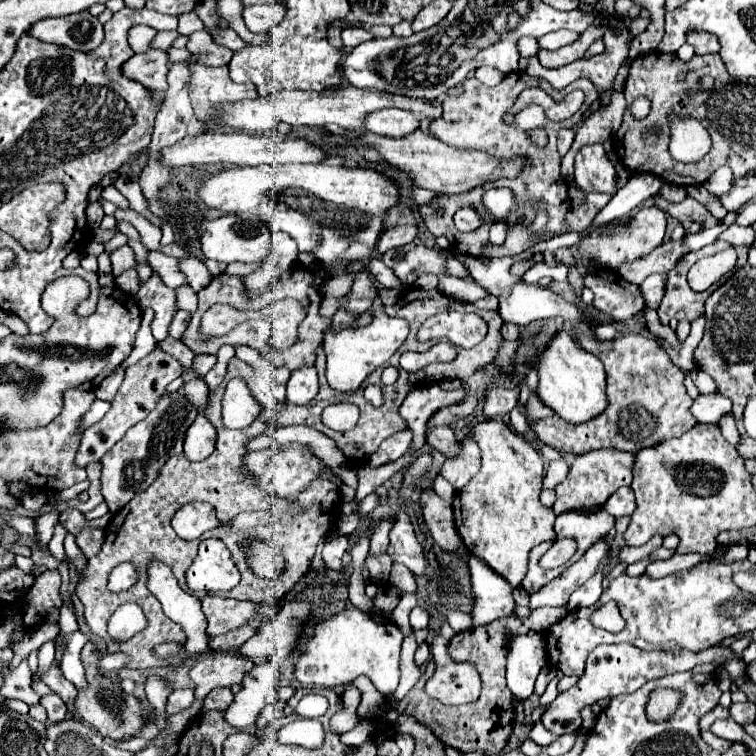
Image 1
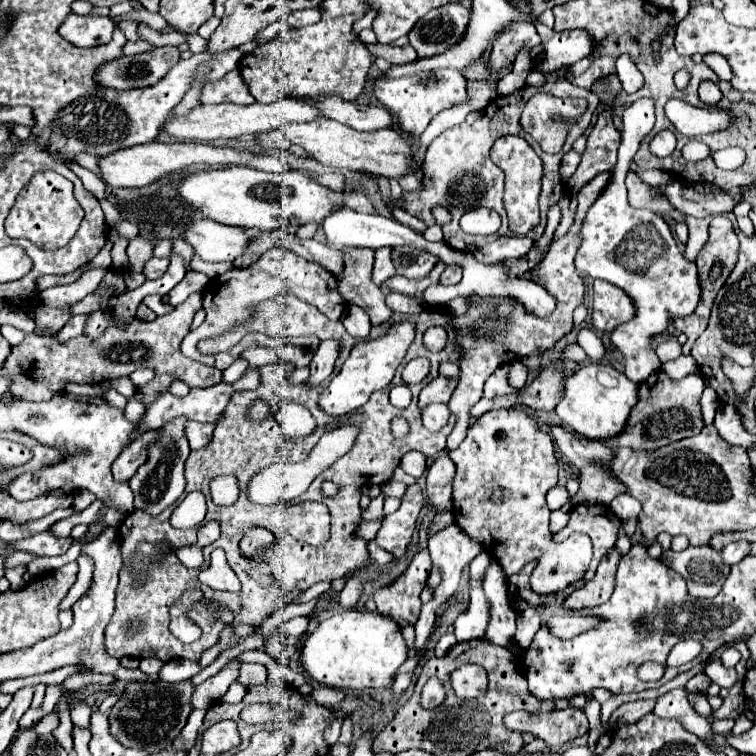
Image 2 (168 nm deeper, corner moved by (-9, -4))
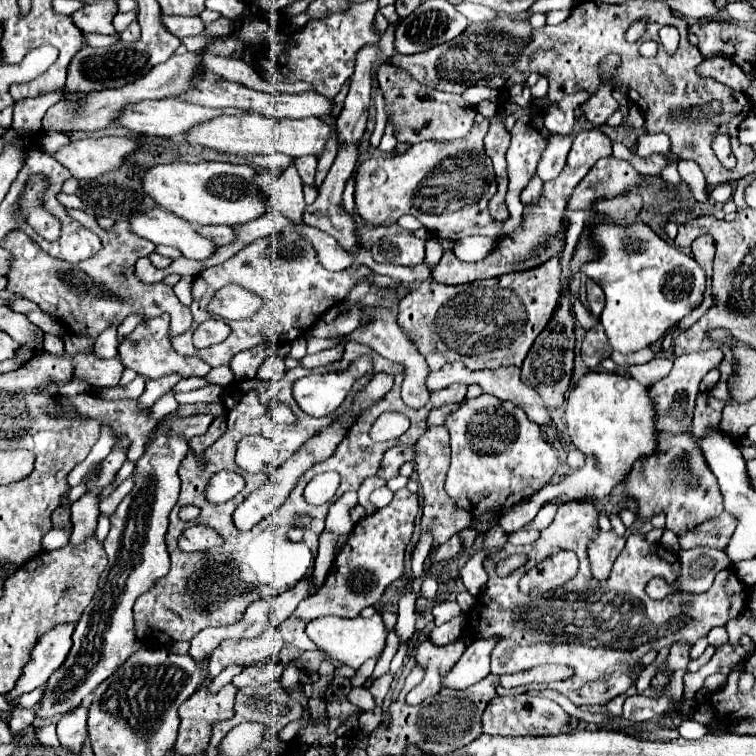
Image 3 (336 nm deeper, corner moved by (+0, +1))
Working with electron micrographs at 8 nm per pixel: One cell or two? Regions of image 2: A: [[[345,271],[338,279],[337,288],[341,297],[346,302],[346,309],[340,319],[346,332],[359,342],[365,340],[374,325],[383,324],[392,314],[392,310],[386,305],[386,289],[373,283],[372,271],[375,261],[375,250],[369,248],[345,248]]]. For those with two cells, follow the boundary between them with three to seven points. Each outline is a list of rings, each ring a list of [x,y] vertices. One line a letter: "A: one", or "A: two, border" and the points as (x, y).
A: two, border (346, 304), (358, 304), (361, 306), (367, 313), (372, 325)

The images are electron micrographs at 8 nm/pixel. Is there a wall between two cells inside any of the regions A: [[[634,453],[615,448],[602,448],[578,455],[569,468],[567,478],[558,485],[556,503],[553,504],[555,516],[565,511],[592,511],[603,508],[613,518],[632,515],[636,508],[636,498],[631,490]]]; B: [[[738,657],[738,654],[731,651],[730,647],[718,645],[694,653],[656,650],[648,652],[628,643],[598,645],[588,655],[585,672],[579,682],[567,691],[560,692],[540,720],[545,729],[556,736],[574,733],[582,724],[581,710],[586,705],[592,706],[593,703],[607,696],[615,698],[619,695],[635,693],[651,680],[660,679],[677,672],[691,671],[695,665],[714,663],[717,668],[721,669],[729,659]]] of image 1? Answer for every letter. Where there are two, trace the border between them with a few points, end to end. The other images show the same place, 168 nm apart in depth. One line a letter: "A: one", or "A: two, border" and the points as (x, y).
A: two, border (629, 486), (623, 485), (617, 488), (603, 503), (603, 507)
B: one

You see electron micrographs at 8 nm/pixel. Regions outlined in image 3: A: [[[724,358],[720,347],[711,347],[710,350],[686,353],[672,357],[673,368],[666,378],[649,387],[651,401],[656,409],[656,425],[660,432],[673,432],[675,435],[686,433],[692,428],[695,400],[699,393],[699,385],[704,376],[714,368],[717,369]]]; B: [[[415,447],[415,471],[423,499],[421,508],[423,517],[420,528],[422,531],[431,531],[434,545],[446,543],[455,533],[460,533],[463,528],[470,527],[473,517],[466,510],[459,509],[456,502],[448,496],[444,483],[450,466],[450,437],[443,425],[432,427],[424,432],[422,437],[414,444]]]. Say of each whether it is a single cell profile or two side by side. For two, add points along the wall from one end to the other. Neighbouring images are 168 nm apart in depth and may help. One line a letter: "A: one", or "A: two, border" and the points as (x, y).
A: one
B: one

